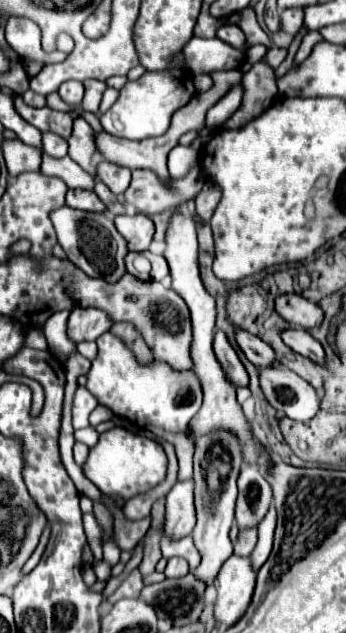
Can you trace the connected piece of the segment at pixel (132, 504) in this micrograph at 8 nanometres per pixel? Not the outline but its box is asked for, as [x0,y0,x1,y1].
[122,454,178,520]

